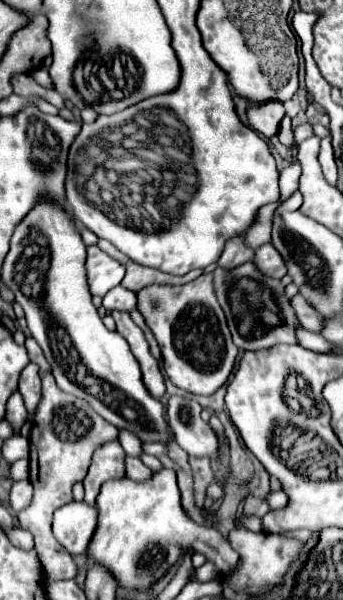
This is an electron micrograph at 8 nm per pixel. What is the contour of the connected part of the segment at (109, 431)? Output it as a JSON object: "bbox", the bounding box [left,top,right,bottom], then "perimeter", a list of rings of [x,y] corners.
{"bbox":[17,337,117,581],"perimeter":[[[27,337],[25,347],[29,351],[29,359],[39,365],[39,377],[43,383],[41,401],[33,415],[29,415],[29,421],[33,423],[29,443],[31,443],[31,485],[33,485],[33,501],[29,507],[17,513],[19,525],[33,533],[35,537],[35,551],[41,559],[41,573],[45,581],[59,581],[59,579],[73,579],[75,577],[75,563],[61,549],[57,539],[51,533],[51,521],[53,511],[73,501],[71,487],[75,481],[83,481],[87,467],[91,463],[93,451],[105,443],[117,439],[117,427],[105,421],[99,413],[93,411],[93,407],[79,397],[73,397],[65,391],[61,391],[51,375],[51,367],[47,359],[43,357],[41,347],[33,337]]]}

